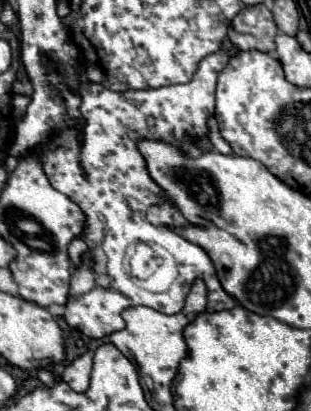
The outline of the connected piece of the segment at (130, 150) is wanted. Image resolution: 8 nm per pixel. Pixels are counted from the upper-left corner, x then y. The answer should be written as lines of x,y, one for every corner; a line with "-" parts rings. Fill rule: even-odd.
213,52
207,58
201,60
195,76
191,82
187,84
175,84
175,86
163,86
163,88
155,88
155,90
127,90
127,92
113,92
101,84
91,84
89,90
81,88
79,96
81,96
81,114
87,120
85,128
83,128
83,144
77,144
77,132
75,130
67,130
67,132
59,132
55,134
43,148
43,170
51,182
51,186
55,190
59,190
61,194
65,194
67,198
71,198
87,216
85,222
85,242
89,244
91,250
97,250
101,247
107,256
107,270
103,274
99,274
91,264
83,264
81,268
73,270
73,278
71,278
71,290
69,290
69,302
65,306
65,322
85,334
87,338
105,338
117,330
125,328
125,322
121,318
121,312
125,308
131,306
139,306
139,304
147,304
153,310
159,310
163,314
177,314
183,308
185,296
189,292
189,286
195,278
205,280
207,284
207,308
205,312
221,312
221,310
229,310
235,306
235,300
221,288
215,268
211,264
211,258
207,256
207,252
191,242
187,242
185,238
181,238
179,234
175,234
171,227
187,226
189,223
178,208
175,208
165,196
163,190
149,178
147,168
145,168
145,160
137,150
137,140
143,138
153,138
153,140
165,140
169,144
173,144
173,140
185,140
181,144
181,148
185,152
189,152
191,148
191,140
193,136
205,136
207,130
207,118
213,114
215,110
215,82
217,82
217,72
221,72
229,62
229,56
225,52
-
153,116
155,118
155,128
147,126
147,118
-
137,244
149,244
149,246
161,246
165,248
179,264
179,276
177,280
171,284
171,288
167,292
147,292
141,286
137,286
135,280
141,278
133,278
128,273
127,264
131,254
135,252
133,246

